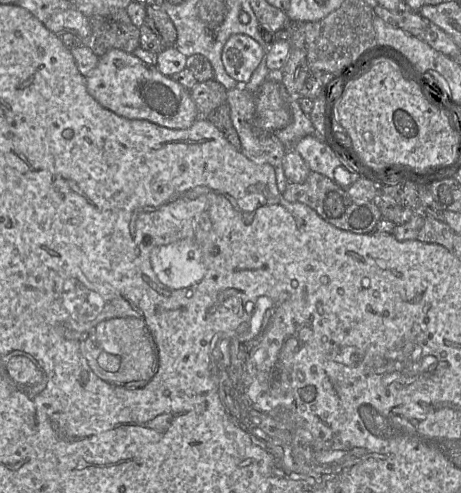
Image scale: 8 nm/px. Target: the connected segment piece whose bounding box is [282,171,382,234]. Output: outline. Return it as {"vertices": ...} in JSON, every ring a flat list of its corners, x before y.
{"vertices":[[311,171,303,183,288,183,282,195,289,202,299,202,309,206,331,225,357,234,371,233,377,222,382,219,376,200,368,203,356,203,348,195,347,190,317,172]]}

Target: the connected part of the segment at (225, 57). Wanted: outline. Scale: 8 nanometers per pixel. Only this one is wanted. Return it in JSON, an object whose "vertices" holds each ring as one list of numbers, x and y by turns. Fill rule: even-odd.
{"vertices":[[234,34,223,47,222,63,230,77,239,83,247,83,265,55,265,48,252,37]]}

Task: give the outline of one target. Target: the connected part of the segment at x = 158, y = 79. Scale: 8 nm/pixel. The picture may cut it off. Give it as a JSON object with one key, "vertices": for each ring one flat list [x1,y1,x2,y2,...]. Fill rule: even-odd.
{"vertices":[[111,49,86,77,89,94,104,108,130,120,147,120,169,129,187,129,198,118,190,91,133,53]]}

